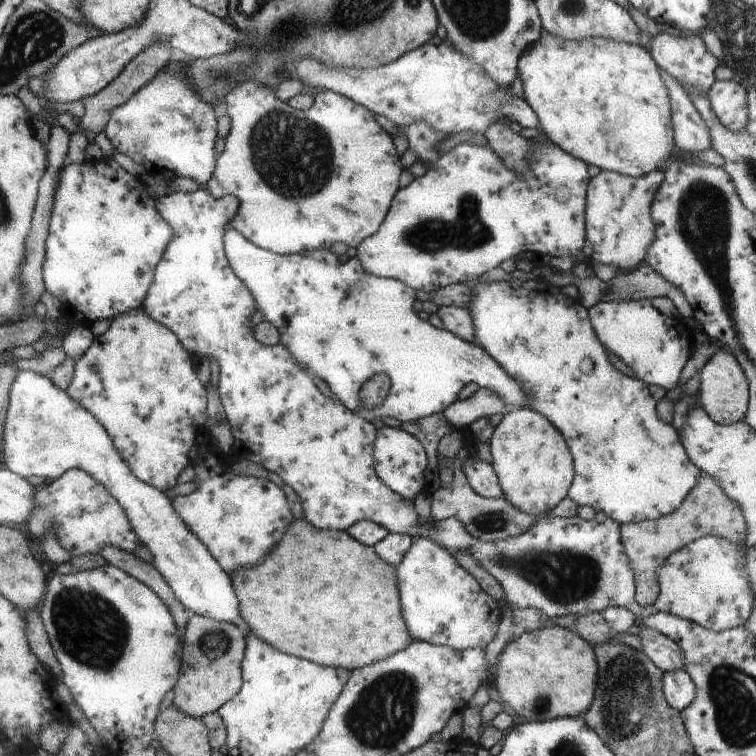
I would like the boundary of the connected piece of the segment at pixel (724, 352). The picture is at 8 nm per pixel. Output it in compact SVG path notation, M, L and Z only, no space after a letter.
M719 348L711 356L700 372L700 404L714 422L721 425L731 425L742 421L749 403L749 382L736 360L736 357L727 349Z

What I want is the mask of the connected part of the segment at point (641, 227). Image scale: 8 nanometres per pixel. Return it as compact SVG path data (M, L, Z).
M660 170L636 178L600 171L600 174L588 181L585 241L589 264L608 265L629 272L645 262L655 239L656 223L651 215L652 201L664 179L664 171Z

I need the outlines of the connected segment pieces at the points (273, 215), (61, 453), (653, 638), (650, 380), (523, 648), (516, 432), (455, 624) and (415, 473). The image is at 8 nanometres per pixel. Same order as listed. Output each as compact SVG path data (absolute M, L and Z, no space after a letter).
M254 81L246 83L232 92L226 102L229 104L229 111L233 118L233 131L227 138L227 146L219 158L215 177L211 180L208 188L219 199L230 195L240 198L239 213L231 222L233 228L239 230L248 240L255 242L258 246L276 251L281 255L306 253L320 247L331 246L336 242L345 242L349 247L358 248L368 237L379 233L379 230L383 228L384 221L387 220L388 213L391 212L396 195L401 189L400 178L404 174L405 167L402 166L402 158L394 144L394 137L387 133L384 126L378 122L373 110L348 95L331 90L318 94L316 104L307 111L298 110L290 103L280 100L276 89L263 87Z
M21 371L19 377L14 383L11 392L11 405L9 408L9 417L7 420L7 429L5 432L5 447L3 448L3 458L6 466L11 470L18 473L20 476L31 480L32 476L44 476L48 480L57 479L60 476L64 476L66 472L72 469L84 469L87 470L92 476L95 476L100 482L106 485L108 490L112 491L112 494L122 503L122 506L127 510L127 517L130 517L135 531L140 535L140 538L145 542L144 546L148 547L155 556L155 565L163 572L163 575L167 578L167 581L172 585L177 597L182 601L190 610L196 615L202 615L223 623L230 623L244 629L248 628L248 624L243 615L243 606L239 597L239 592L236 590L235 582L232 575L228 574L228 571L220 564L219 559L212 554L212 551L202 542L202 539L188 526L188 523L180 516L179 511L175 509L175 503L168 494L165 494L159 487L152 486L143 480L140 480L136 476L132 467L124 460L123 455L117 449L116 443L112 440L111 434L102 426L102 423L90 412L87 408L84 408L72 395L62 387L59 387L49 376L36 371Z
M637 626L633 632L637 632L642 642L642 652L664 673L685 668L683 652L681 648L666 635L646 626Z
M651 299L598 301L587 311L596 336L604 348L632 368L638 379L648 385L661 386L666 391L678 386L680 374L697 348L694 332L682 318L660 313L652 305Z
M552 622L530 632L520 631L498 656L494 685L505 708L532 721L586 712L594 700L598 667L592 644L576 631Z
M515 408L504 415L495 430L491 440L491 454L493 455L496 472L500 477L500 486L503 496L512 506L526 514L535 517L546 517L552 509L560 504L566 497L574 478L573 458L569 452L563 434L544 415L532 409Z
M414 537L415 545L399 568L399 587L403 609L416 641L428 641L446 645L463 651L473 648L486 648L492 644L500 632L500 619L503 605L484 590L480 581L466 570L448 549L436 541L424 537Z
M381 428L376 441L375 457L379 475L392 490L404 495L404 498L414 501L420 492L427 491L429 484L424 472L428 470L429 452L416 435L410 434L404 428Z

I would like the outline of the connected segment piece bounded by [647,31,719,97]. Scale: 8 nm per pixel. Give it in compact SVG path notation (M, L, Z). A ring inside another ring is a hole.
M662 31L651 38L647 49L659 67L674 79L680 79L683 82L682 86L687 86L686 89L692 87L693 93L697 95L706 96L707 90L710 90L712 83L717 80L714 77L714 69L719 66L719 60L708 50L700 34L675 37Z

